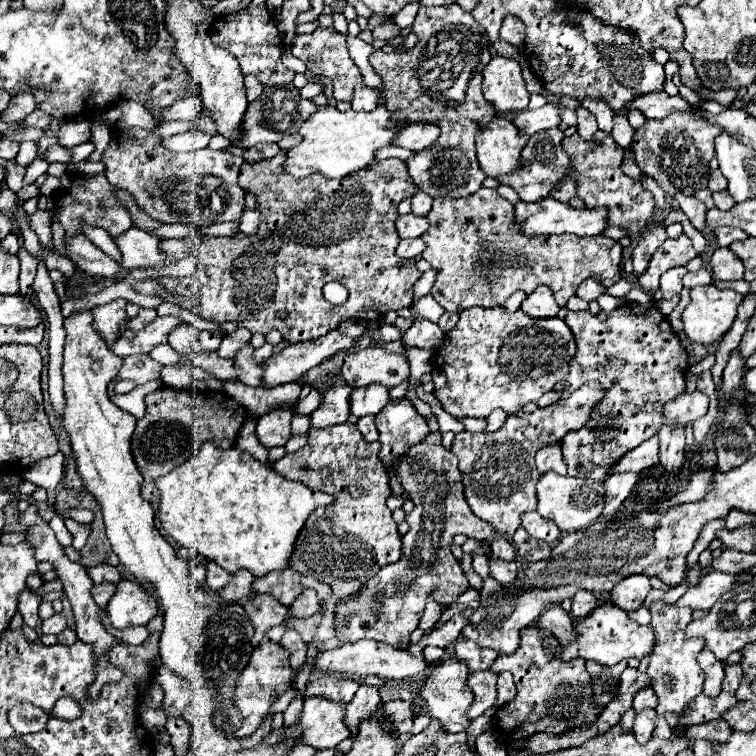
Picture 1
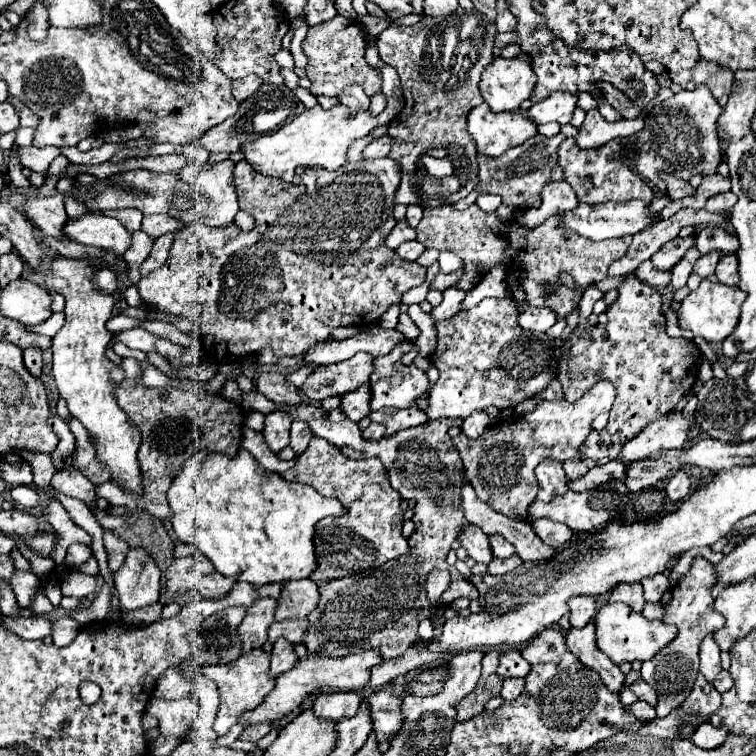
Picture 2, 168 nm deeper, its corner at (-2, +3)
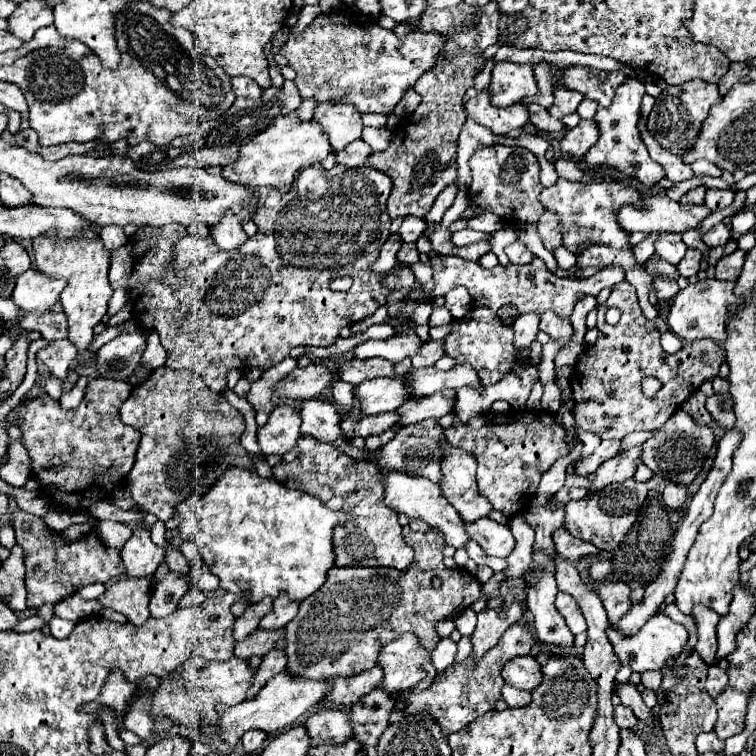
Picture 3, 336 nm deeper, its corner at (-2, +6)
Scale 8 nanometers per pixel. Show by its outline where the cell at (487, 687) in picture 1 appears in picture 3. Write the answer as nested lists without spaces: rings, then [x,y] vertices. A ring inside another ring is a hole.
[[[513,624],[501,636],[501,642],[497,642],[497,646],[493,646],[493,650],[489,650],[477,664],[469,664],[469,666],[459,664],[453,670],[447,668],[445,674],[441,676],[441,680],[437,684],[431,684],[427,690],[423,690],[423,692],[401,692],[397,696],[395,706],[407,708],[409,712],[427,710],[443,726],[445,734],[457,732],[457,730],[465,728],[469,722],[473,722],[475,718],[479,718],[485,712],[495,708],[495,702],[501,698],[501,686],[503,686],[501,668],[503,668],[503,664],[513,656],[529,654],[531,646],[533,646],[531,632],[521,624]]]

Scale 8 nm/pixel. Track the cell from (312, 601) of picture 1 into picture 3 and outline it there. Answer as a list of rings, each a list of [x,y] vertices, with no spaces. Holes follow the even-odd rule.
[[[279,594],[273,602],[273,610],[261,620],[261,628],[265,630],[275,630],[275,628],[281,628],[281,626],[287,626],[295,616],[297,616],[297,610],[299,610],[299,604],[301,602],[293,602],[289,598],[289,594]]]

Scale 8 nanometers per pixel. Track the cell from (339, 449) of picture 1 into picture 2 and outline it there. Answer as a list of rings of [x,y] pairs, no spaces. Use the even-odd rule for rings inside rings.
[[[313,437],[307,451],[299,455],[297,465],[285,471],[281,477],[285,481],[311,485],[319,493],[337,493],[339,501],[347,509],[347,513],[341,517],[327,517],[317,523],[315,551],[319,567],[311,581],[331,581],[361,573],[409,553],[407,539],[401,535],[401,495],[391,487],[389,471],[377,457],[351,461],[329,441]]]

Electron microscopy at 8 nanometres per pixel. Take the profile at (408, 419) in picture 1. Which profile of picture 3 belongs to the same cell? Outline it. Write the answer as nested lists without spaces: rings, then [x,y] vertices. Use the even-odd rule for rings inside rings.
[[[385,412],[385,414],[377,414],[377,416],[361,416],[359,422],[353,422],[345,414],[343,422],[341,422],[341,430],[347,438],[353,438],[353,436],[365,438],[365,436],[371,436],[371,434],[385,432],[393,426],[397,426],[397,412]]]

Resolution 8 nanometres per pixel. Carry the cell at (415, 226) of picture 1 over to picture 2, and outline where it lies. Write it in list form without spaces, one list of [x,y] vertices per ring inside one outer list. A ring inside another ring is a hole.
[[[403,221],[401,223],[397,223],[395,225],[395,229],[391,231],[391,235],[387,237],[387,247],[389,249],[397,249],[401,243],[405,243],[405,241],[409,241],[409,239],[415,239],[415,229],[409,229],[407,225],[403,225]]]

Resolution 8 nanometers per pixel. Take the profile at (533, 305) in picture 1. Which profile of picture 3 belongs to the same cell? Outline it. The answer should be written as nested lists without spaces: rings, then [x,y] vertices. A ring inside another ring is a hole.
[[[521,314],[515,320],[515,340],[513,346],[517,346],[517,350],[523,350],[527,346],[531,346],[531,342],[537,338],[539,332],[539,314]]]

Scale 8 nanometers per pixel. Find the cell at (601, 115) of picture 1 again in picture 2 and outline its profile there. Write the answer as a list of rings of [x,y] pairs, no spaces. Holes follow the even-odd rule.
[[[699,85],[693,91],[675,93],[673,97],[665,99],[651,109],[649,117],[645,119],[645,129],[629,137],[639,147],[633,169],[661,193],[665,193],[665,181],[661,181],[659,171],[681,179],[691,179],[693,175],[715,175],[721,163],[717,137],[717,119],[721,111],[721,105],[705,85]]]

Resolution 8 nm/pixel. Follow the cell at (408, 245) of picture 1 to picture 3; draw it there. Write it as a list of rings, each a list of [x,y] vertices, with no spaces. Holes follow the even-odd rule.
[[[403,244],[401,246],[401,250],[397,252],[397,258],[401,260],[401,262],[405,262],[405,264],[415,264],[415,262],[419,262],[419,252],[417,252],[417,246],[415,244]]]

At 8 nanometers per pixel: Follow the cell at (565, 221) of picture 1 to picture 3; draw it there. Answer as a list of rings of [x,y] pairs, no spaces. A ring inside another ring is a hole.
[[[641,196],[641,206],[621,206],[617,212],[617,222],[625,232],[683,232],[689,228],[697,228],[705,216],[709,216],[707,206],[683,206],[675,200],[669,200],[665,196]]]

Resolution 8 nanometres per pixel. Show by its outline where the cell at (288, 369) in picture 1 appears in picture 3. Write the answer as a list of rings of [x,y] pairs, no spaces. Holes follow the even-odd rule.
[[[403,328],[401,332],[385,338],[385,340],[367,340],[353,348],[351,356],[359,360],[367,360],[373,356],[385,358],[389,362],[401,362],[405,356],[417,354],[421,348],[421,338],[413,328]]]

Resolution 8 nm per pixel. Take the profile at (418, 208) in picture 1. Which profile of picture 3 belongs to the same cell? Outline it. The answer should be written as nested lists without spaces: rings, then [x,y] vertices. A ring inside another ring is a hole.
[[[407,216],[399,228],[399,234],[405,242],[417,242],[425,230],[425,220],[417,218],[417,216]]]

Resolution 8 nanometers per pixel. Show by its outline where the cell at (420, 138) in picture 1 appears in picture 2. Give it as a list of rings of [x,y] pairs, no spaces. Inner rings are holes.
[[[385,135],[385,137],[369,143],[369,145],[363,149],[361,157],[363,157],[363,159],[369,159],[369,161],[371,161],[371,159],[379,159],[379,157],[387,157],[387,153],[389,153],[389,149],[391,149],[391,143],[393,143],[393,139],[389,139],[389,137]]]

